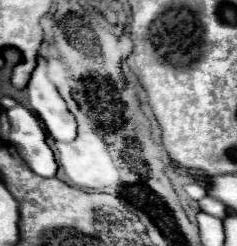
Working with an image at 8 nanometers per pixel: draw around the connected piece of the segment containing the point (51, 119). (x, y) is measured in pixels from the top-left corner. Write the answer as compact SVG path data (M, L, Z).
M41 59L31 75L31 81L27 85L29 103L33 111L39 115L39 119L43 121L47 133L55 141L67 143L75 139L77 123L75 117L69 113L65 101L57 93L55 85L45 77L45 65L47 65L45 59Z

